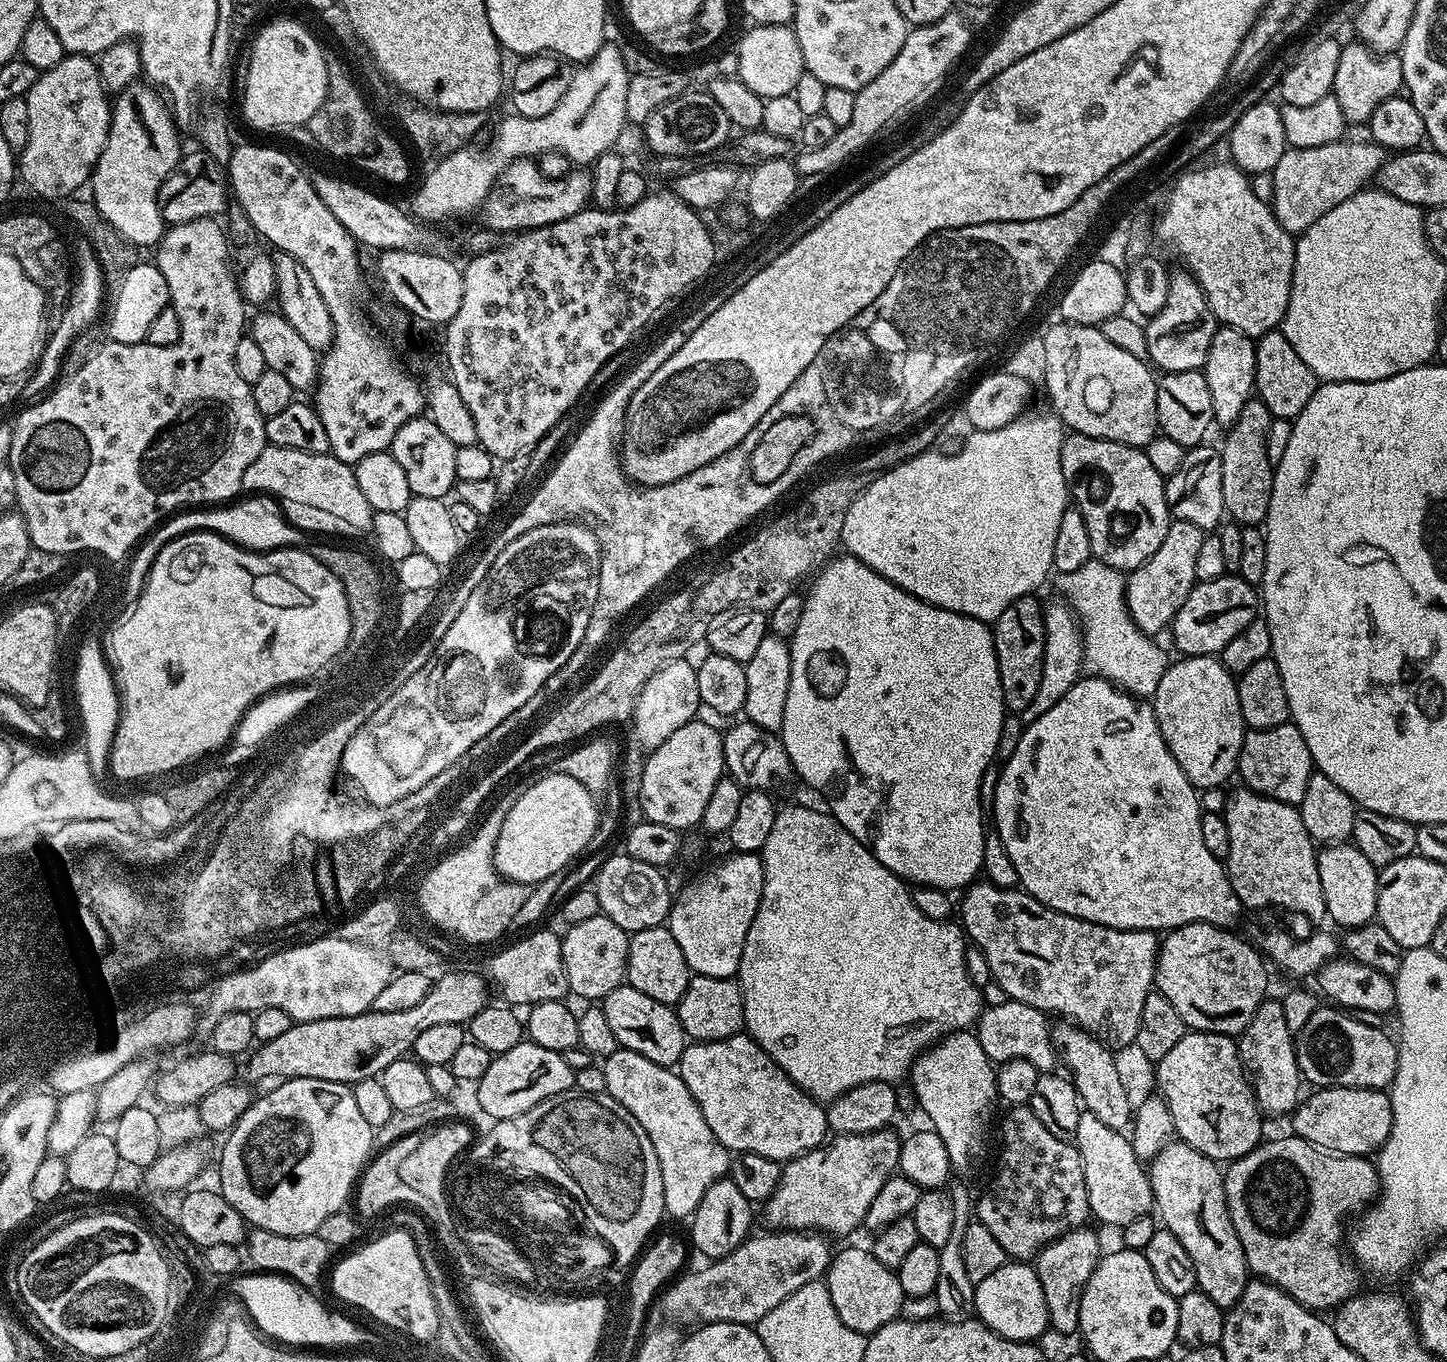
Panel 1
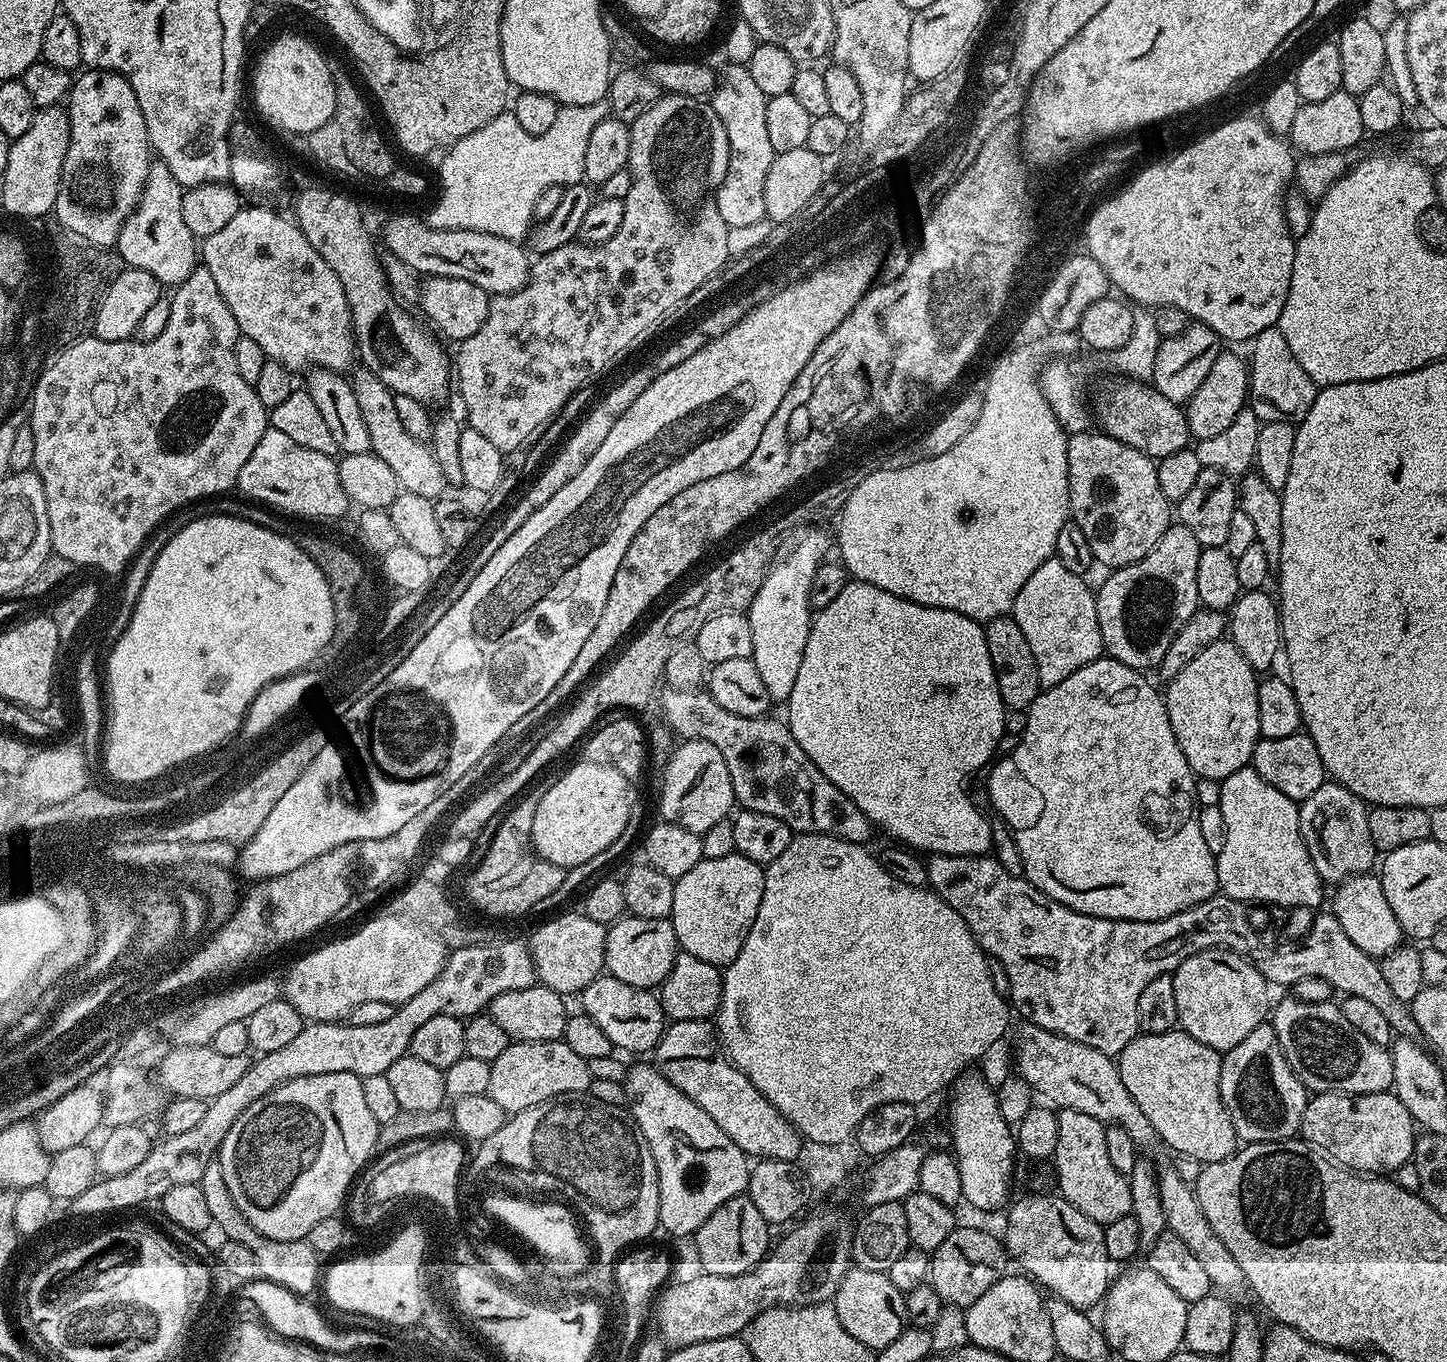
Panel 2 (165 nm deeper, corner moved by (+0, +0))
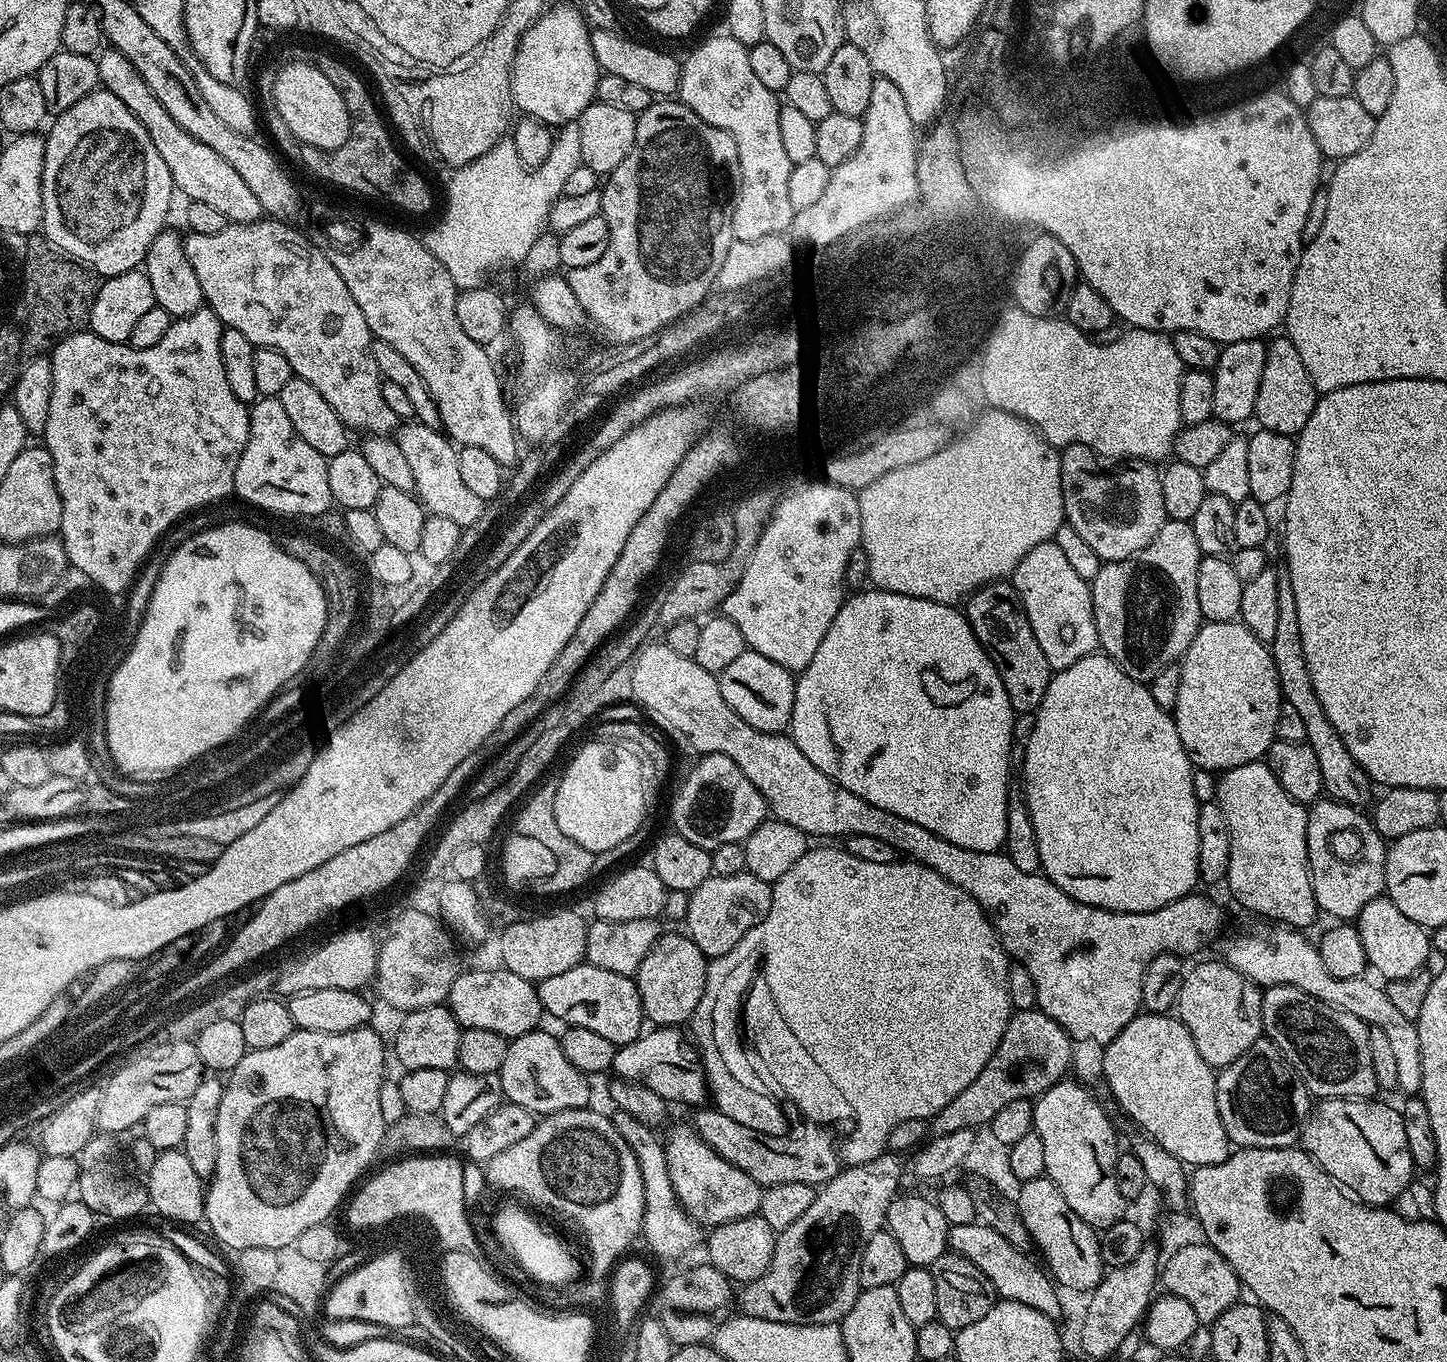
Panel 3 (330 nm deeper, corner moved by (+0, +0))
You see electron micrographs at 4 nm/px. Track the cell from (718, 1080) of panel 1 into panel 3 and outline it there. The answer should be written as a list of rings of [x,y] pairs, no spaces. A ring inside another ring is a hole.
[[[653,1027],[645,1031],[634,1042],[619,1045],[611,1071],[617,1072],[621,1081],[633,1080],[642,1086],[650,1086],[654,1094],[676,1104],[700,1106],[709,1099],[708,1078],[704,1074],[702,1056],[687,1035],[683,1036],[679,1027]],[[652,1031],[652,1032],[651,1032]],[[693,1048],[693,1049],[692,1049]],[[676,1103],[676,1104],[675,1104]]]

